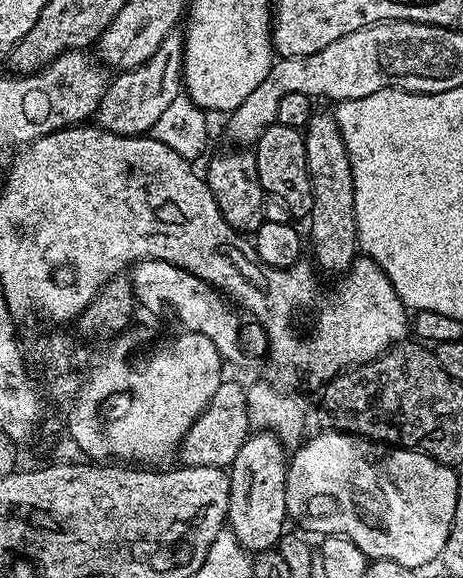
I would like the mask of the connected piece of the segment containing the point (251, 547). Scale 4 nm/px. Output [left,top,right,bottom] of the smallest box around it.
[228,432,288,554]

